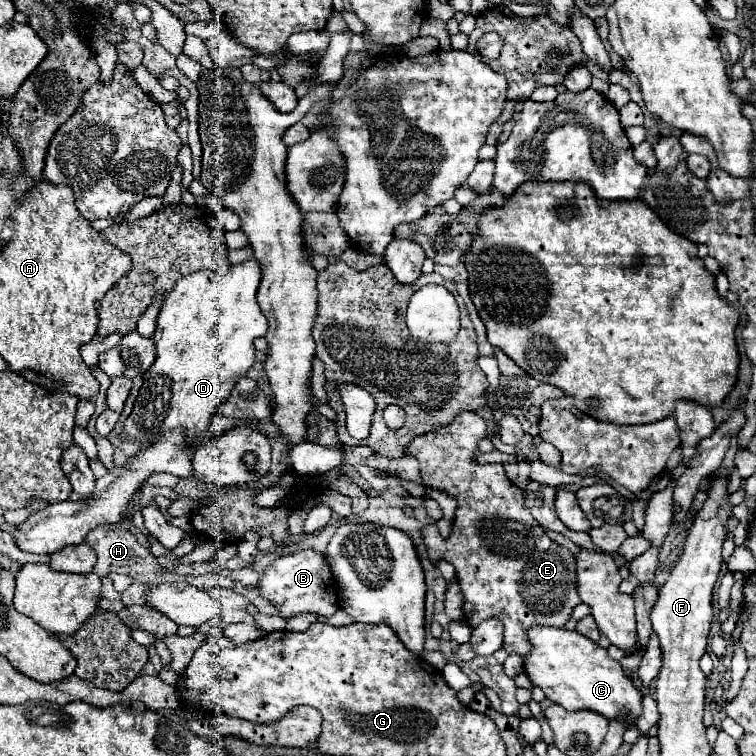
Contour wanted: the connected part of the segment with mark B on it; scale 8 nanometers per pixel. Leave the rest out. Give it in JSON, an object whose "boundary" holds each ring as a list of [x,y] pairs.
{"boundary":[[[304,549],[292,555],[282,555],[276,561],[272,561],[264,569],[258,581],[258,591],[260,591],[260,597],[276,605],[276,609],[280,611],[280,617],[284,619],[290,619],[300,613],[330,617],[340,609],[338,595],[336,595],[336,581],[328,567],[328,561],[322,553],[314,549]]]}

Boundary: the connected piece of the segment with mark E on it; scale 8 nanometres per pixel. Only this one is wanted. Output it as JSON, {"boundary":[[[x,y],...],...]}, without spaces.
{"boundary":[[[466,411],[460,413],[460,417],[454,419],[450,425],[442,427],[442,431],[414,437],[406,447],[406,455],[412,455],[420,461],[420,473],[426,487],[436,485],[440,487],[440,491],[452,495],[458,501],[452,533],[448,539],[442,539],[440,551],[434,551],[434,525],[424,527],[422,535],[428,547],[428,555],[434,563],[438,559],[446,559],[456,567],[456,575],[464,593],[464,619],[470,623],[470,627],[476,627],[488,617],[500,617],[506,629],[504,649],[508,653],[524,657],[530,649],[526,641],[528,627],[564,627],[572,615],[572,609],[580,603],[580,597],[576,593],[576,565],[574,555],[566,547],[556,545],[532,517],[530,509],[524,503],[524,491],[506,477],[504,467],[500,463],[478,465],[474,461],[474,453],[478,453],[476,445],[482,437],[486,437],[486,421],[480,415]]]}

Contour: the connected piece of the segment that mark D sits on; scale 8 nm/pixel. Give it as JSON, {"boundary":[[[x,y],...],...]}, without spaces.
{"boundary":[[[250,257],[248,261],[232,265],[228,275],[220,275],[216,271],[194,271],[182,277],[168,293],[152,337],[156,341],[156,361],[152,369],[144,373],[144,385],[134,401],[134,409],[124,421],[124,431],[128,437],[134,437],[140,447],[146,445],[150,437],[158,437],[158,433],[174,429],[176,425],[194,429],[194,437],[198,437],[230,389],[234,389],[238,379],[244,377],[246,371],[256,363],[254,339],[264,337],[268,331],[268,321],[256,303],[258,285],[260,265],[254,257]]]}

